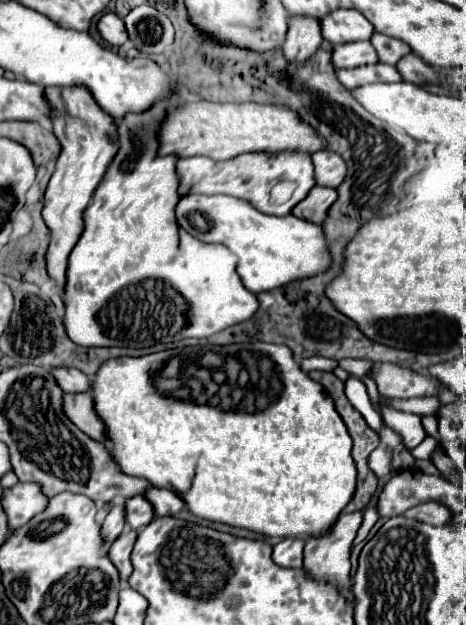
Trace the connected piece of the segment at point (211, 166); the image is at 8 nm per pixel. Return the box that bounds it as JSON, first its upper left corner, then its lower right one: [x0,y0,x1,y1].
[177,152,315,216]

